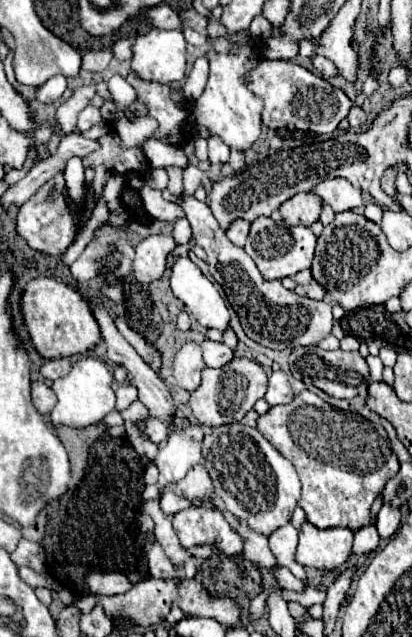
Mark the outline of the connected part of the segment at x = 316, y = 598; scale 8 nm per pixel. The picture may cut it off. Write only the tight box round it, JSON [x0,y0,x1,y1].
[282,586,326,606]

